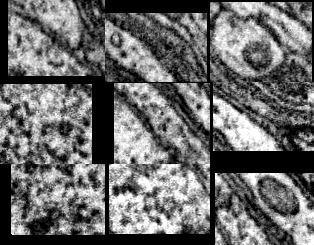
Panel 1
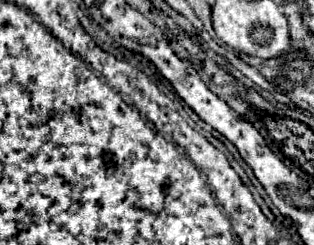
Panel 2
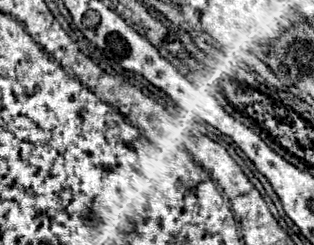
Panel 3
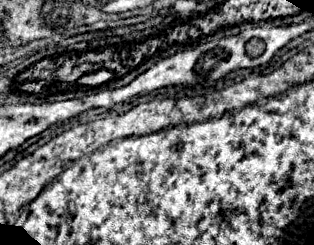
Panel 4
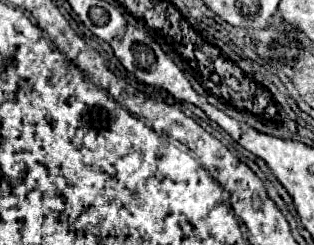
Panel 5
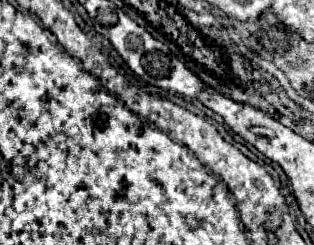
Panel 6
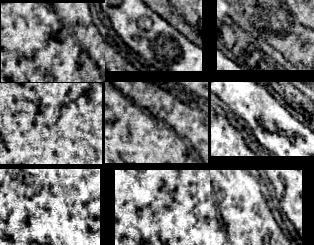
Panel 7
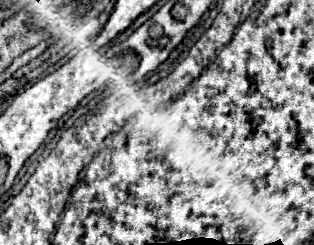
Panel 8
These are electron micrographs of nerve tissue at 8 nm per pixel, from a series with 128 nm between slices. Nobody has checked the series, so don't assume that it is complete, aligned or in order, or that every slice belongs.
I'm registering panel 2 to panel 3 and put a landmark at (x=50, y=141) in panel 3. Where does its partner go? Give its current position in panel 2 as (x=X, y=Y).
(x=56, y=126)

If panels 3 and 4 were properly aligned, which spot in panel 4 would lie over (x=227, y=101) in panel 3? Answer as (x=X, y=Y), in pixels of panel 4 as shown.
(x=100, y=83)

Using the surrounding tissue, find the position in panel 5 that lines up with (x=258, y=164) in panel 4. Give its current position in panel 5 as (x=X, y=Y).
(x=47, y=122)

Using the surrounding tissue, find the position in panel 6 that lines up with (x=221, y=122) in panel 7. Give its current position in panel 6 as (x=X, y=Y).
(x=222, y=134)

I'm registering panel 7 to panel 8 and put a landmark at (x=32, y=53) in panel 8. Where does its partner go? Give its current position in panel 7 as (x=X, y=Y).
(x=278, y=51)

